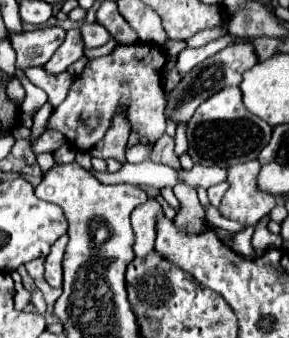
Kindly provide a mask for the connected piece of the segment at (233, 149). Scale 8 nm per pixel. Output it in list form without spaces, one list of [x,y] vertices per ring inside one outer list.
[[[223,88],[221,92],[207,98],[195,110],[193,118],[189,120],[189,128],[187,128],[189,150],[187,150],[187,154],[203,166],[229,168],[229,166],[257,158],[261,148],[269,142],[271,132],[273,132],[273,128],[265,120],[253,116],[243,106],[239,88]]]

